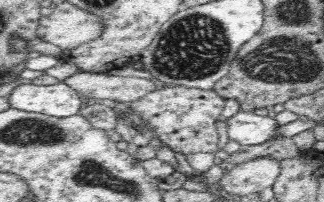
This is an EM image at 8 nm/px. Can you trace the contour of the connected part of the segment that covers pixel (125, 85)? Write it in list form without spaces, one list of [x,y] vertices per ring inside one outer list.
[[[83,72],[61,80],[86,99],[104,102],[123,101],[125,103],[141,99],[147,91],[155,90],[149,79],[112,76],[106,72]]]

